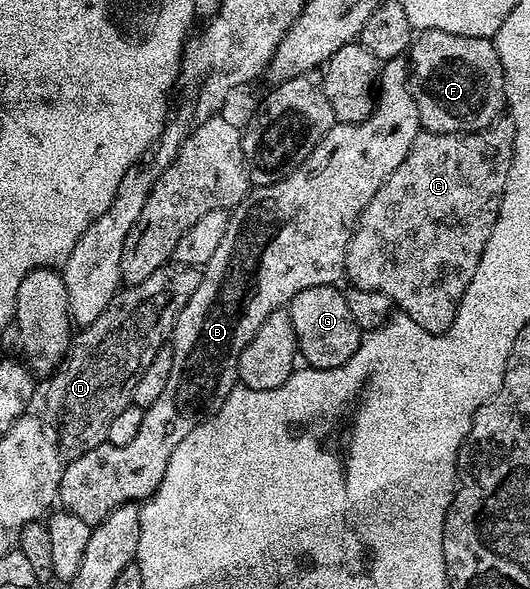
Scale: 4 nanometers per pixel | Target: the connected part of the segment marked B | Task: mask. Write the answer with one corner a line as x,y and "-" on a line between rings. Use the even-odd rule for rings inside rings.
399,56
380,70
379,92
371,116
354,125
333,125
331,131
319,139
315,151
311,151
311,155
307,155
304,163
291,171
291,175
279,183
250,188
248,195
233,206
223,243
219,243
215,255
211,255
211,259
203,266
202,273
205,274
201,282
192,286
187,307
183,307
177,316
171,338
171,379
167,379
163,395
159,395
159,399
155,399
155,403
145,410
143,427
139,427
139,435
135,435
131,443
100,445
72,458
62,468
57,496
68,512
79,515
83,523
94,526
107,519
111,511
130,503
144,502
153,496
159,483
163,483
171,451
175,451
175,447
179,447
179,443
183,443
183,439
195,431
200,421
207,420
238,384
237,360
243,347
251,343
255,331
263,327
263,319
267,319
267,315
276,309
286,308
290,299
299,295
299,291
307,291
307,287
337,285
345,277
345,256
357,220
361,218
367,203
371,203
371,195
375,195
391,171
395,171
395,167
407,159
420,132
419,111
409,90
409,62
404,56

